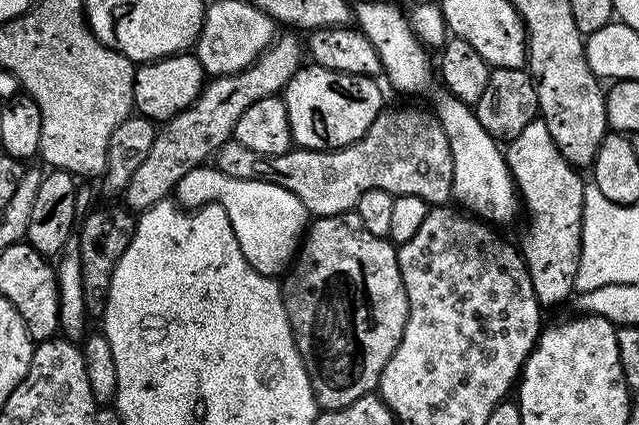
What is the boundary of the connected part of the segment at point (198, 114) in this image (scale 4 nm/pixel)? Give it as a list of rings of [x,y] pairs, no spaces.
[[[281,34],[252,66],[233,75],[209,78],[200,90],[199,97],[157,130],[150,153],[142,161],[134,177],[130,177],[126,189],[122,192],[123,206],[133,213],[143,213],[154,204],[165,202],[175,192],[178,181],[181,181],[186,173],[207,164],[219,151],[220,146],[233,138],[238,117],[242,117],[242,113],[246,113],[246,109],[250,109],[254,101],[262,101],[262,97],[280,95],[283,92],[290,77],[294,77],[296,70],[302,66],[301,40],[299,43],[295,34],[284,34]]]

